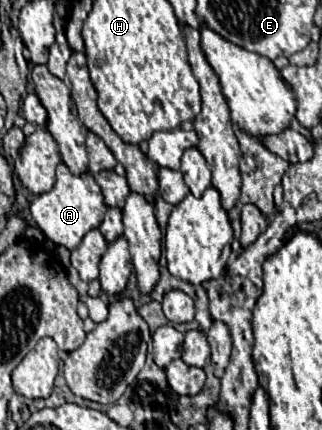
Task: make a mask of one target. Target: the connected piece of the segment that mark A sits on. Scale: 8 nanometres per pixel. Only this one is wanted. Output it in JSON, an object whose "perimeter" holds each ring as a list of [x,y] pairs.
{"perimeter":[[[60,164],[56,170],[56,178],[58,180],[50,192],[44,192],[32,200],[30,212],[36,226],[46,234],[46,238],[50,238],[58,246],[74,250],[82,242],[86,232],[102,224],[102,218],[106,214],[106,204],[102,192],[98,190],[98,184],[90,174],[72,176],[70,170],[64,164]]]}

